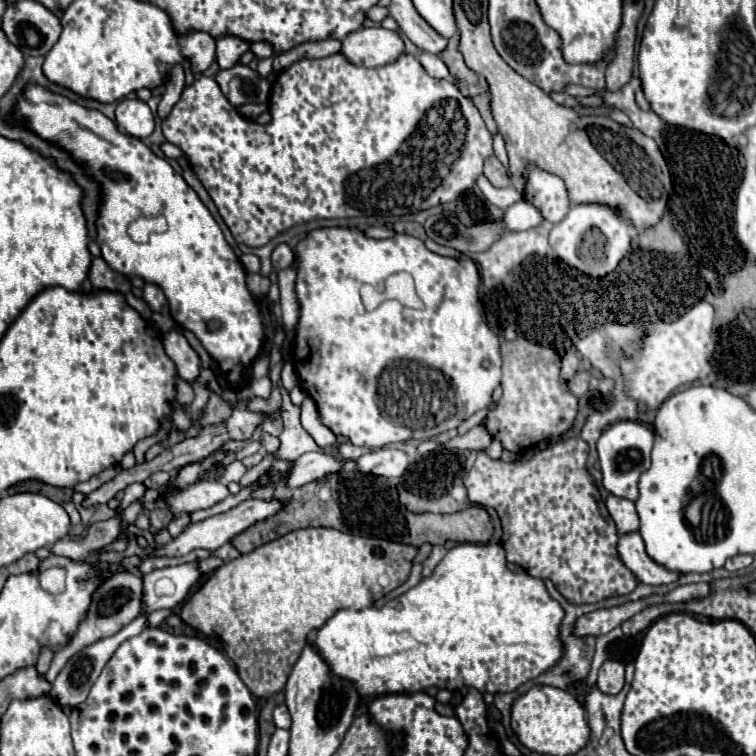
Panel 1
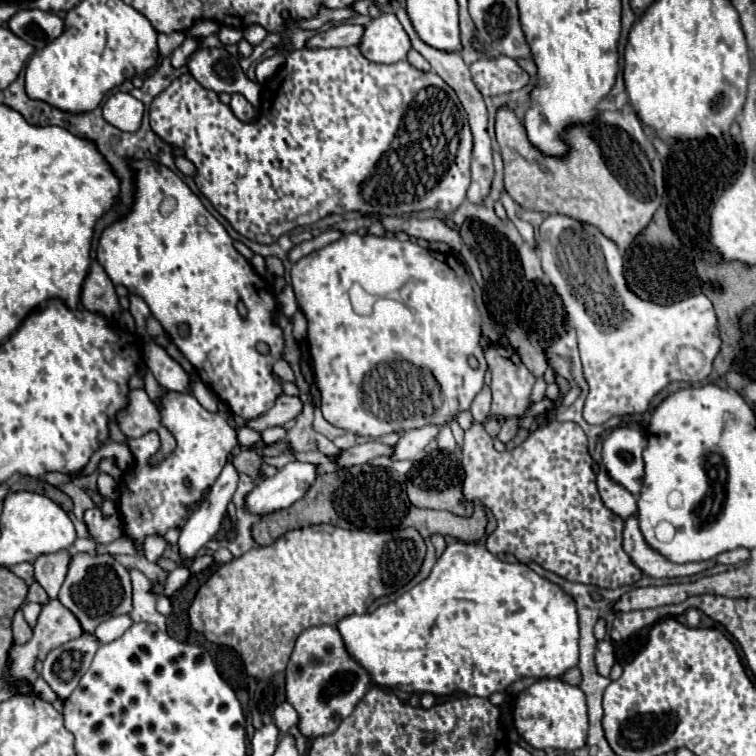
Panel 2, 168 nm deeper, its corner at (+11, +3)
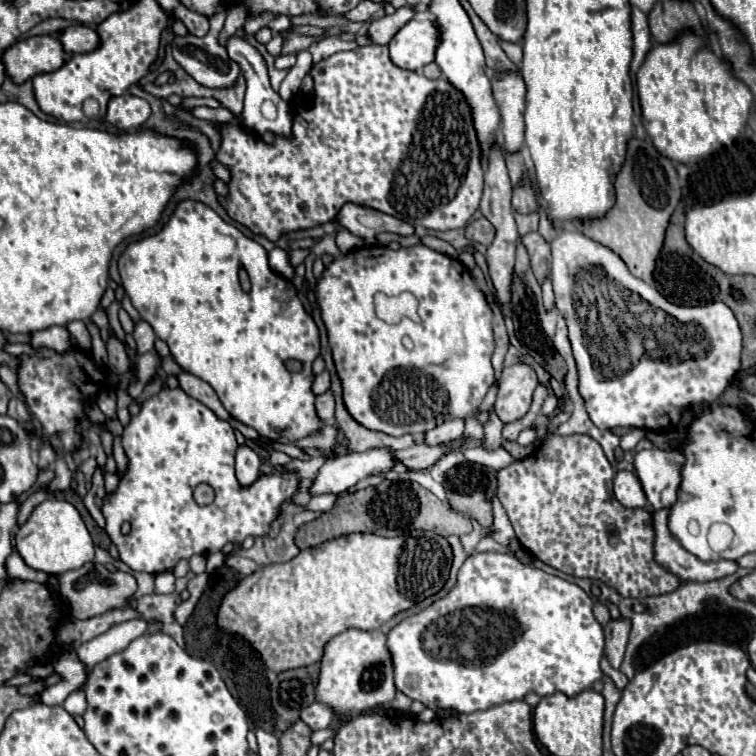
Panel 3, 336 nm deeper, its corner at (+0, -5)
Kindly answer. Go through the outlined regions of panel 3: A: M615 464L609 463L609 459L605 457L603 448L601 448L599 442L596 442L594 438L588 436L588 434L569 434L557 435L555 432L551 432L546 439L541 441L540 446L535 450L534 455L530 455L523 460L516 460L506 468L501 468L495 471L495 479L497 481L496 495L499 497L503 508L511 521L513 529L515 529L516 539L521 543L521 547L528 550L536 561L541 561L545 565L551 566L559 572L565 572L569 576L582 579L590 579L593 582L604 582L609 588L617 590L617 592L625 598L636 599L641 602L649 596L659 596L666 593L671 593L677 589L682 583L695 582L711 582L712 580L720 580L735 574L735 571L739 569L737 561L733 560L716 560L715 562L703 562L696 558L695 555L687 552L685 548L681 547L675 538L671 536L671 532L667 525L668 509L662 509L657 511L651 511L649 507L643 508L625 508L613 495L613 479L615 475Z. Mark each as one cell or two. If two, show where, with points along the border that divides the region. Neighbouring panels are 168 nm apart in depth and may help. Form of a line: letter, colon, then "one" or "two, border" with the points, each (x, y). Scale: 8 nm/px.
A: two, border (651, 511), (653, 558), (661, 566), (669, 570), (681, 583)

